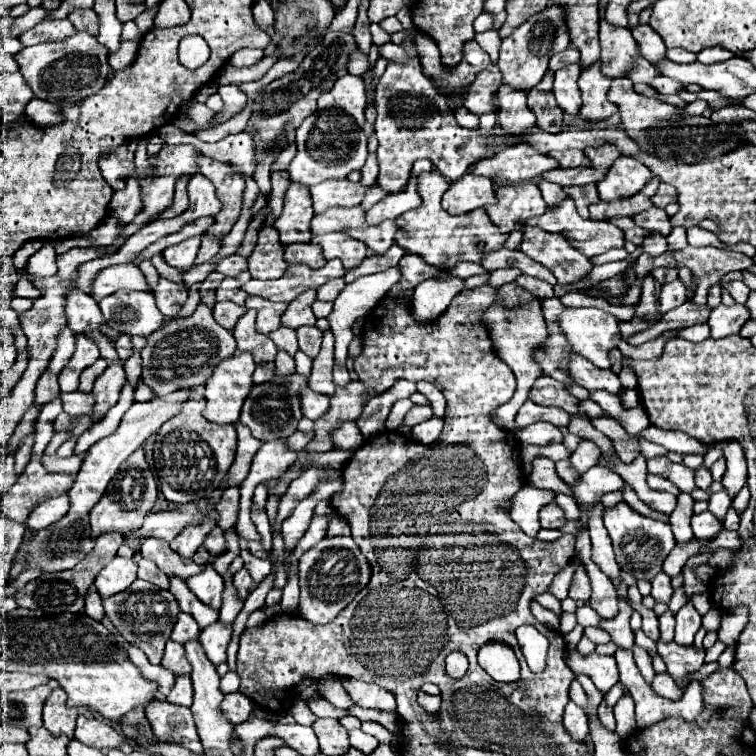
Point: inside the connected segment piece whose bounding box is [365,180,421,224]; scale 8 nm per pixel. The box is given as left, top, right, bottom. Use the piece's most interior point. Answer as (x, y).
(392, 206)

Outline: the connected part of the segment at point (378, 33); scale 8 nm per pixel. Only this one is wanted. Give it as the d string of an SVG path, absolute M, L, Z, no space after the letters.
M371 24L369 30L371 30L371 36L373 36L373 44L381 46L381 44L387 44L391 40L391 34L387 30L383 30L379 24Z

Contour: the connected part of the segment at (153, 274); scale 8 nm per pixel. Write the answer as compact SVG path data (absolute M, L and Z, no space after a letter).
M143 260L143 262L139 264L139 268L141 268L141 272L143 272L143 276L145 276L147 284L149 284L149 288L151 288L151 290L155 289L160 278L157 268L155 268L149 260Z

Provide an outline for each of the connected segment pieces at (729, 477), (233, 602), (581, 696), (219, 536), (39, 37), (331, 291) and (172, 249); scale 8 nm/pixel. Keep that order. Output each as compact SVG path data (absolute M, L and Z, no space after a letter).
M735 440L723 442L721 448L723 448L723 456L727 460L727 472L725 472L723 480L721 480L721 484L725 486L725 490L729 492L729 496L735 498L735 494L747 482L747 460L745 460L741 444L735 442Z
M225 574L225 592L223 592L223 606L219 610L219 620L223 624L231 624L233 618L241 612L243 602L239 602L239 598L235 598L235 586L231 582L231 578Z
M576 679L571 683L569 695L570 699L583 709L588 708L588 698L581 684Z
M215 526L215 528L207 534L207 538L205 538L203 546L209 550L209 554L219 554L219 550L223 550L223 552L225 552L227 548L225 548L223 530L219 530L219 526Z
M67 18L65 20L43 20L41 24L23 32L19 36L19 40L23 42L23 46L33 46L33 44L47 42L47 40L67 38L67 34L71 34L71 30L73 30L73 24Z
M339 278L339 280L329 280L327 284L323 284L319 290L317 290L317 298L319 300L335 300L339 296L339 290L345 286L345 280Z
M191 238L191 240L183 240L175 246L169 246L167 250L163 250L163 258L169 266L177 268L177 270L189 270L195 264L197 252L201 246L201 238Z

